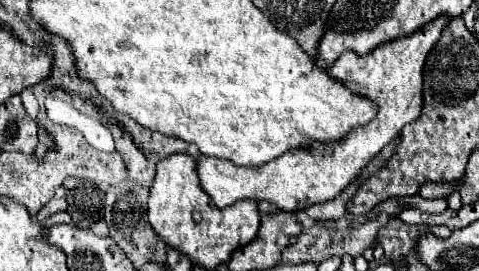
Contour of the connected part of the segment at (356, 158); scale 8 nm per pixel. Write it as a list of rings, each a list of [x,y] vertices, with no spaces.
[[[441,16],[425,24],[411,36],[385,42],[385,46],[375,48],[369,56],[357,56],[353,52],[345,52],[333,62],[327,74],[333,80],[345,84],[357,96],[369,98],[377,106],[377,116],[367,126],[353,128],[343,140],[337,140],[331,146],[315,142],[311,148],[285,152],[277,160],[271,160],[269,164],[257,168],[241,168],[229,164],[229,160],[225,158],[209,158],[199,154],[197,172],[203,190],[213,198],[219,210],[241,198],[253,198],[259,202],[271,200],[285,212],[305,210],[311,204],[333,200],[337,194],[341,194],[349,184],[353,184],[359,178],[361,170],[383,150],[383,146],[387,146],[393,138],[399,136],[405,124],[419,118],[423,62],[433,44],[439,40],[441,28],[445,28],[447,22],[449,18]]]

